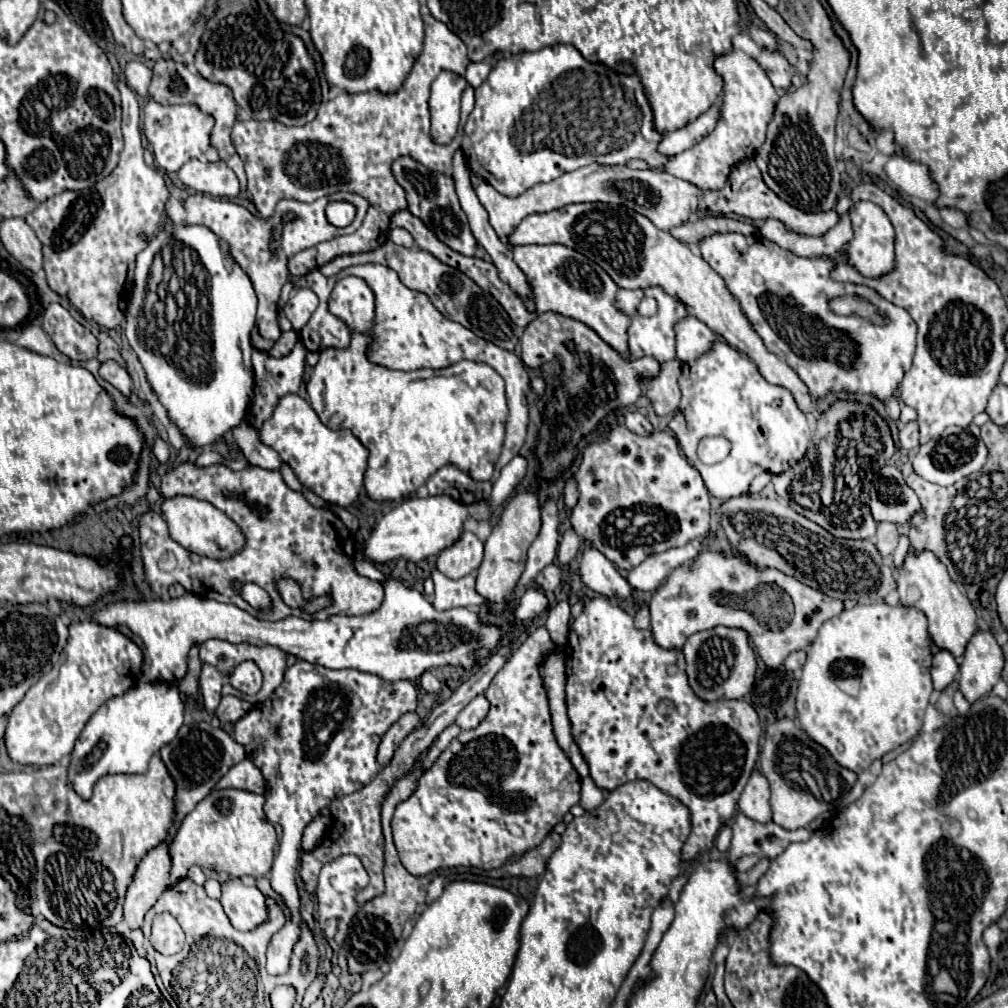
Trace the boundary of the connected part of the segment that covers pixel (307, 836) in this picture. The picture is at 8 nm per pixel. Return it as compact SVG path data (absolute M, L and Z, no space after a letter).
M316 817L306 829L304 829L304 835L302 835L302 851L312 851L320 837L324 837L324 831L328 829L330 825L330 817Z

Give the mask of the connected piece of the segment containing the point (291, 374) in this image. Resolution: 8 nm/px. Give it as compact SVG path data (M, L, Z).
M300 341L294 345L294 349L286 357L280 357L280 359L274 359L274 357L266 355L264 351L258 351L258 349L252 353L252 363L254 363L254 399L252 399L250 413L254 417L254 427L256 429L260 429L262 423L272 417L274 407L278 405L278 401L284 395L296 393L300 389L302 375L304 375L304 365L306 365L306 353L308 351L304 349L304 345Z

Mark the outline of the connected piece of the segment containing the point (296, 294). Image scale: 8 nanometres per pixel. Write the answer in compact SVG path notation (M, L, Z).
M302 287L302 289L292 291L288 303L284 305L284 315L290 319L292 327L296 331L300 331L308 323L308 319L316 311L316 307L318 307L316 293L308 287Z

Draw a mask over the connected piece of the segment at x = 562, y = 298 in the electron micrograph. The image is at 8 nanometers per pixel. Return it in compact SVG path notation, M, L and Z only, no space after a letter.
M516 245L514 257L520 269L524 269L526 277L532 281L532 289L536 289L538 313L556 311L560 315L578 319L592 327L618 353L630 357L626 345L628 317L614 307L618 285L600 265L566 245Z

